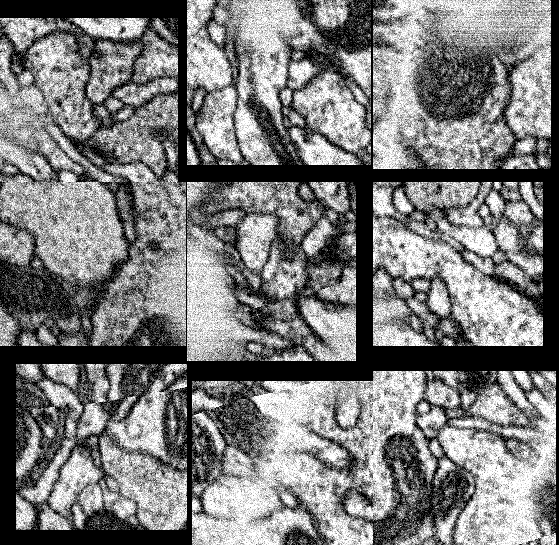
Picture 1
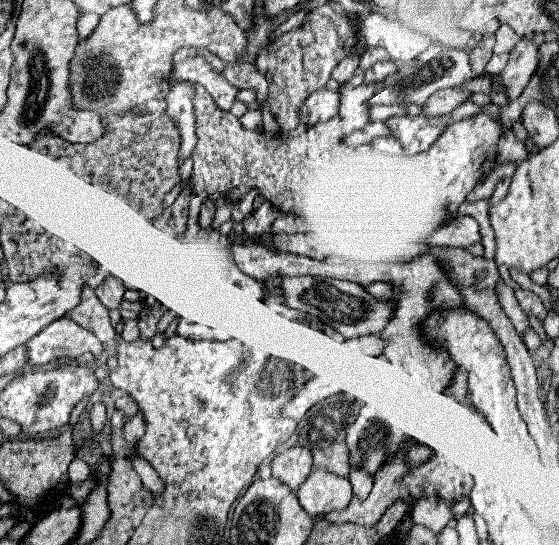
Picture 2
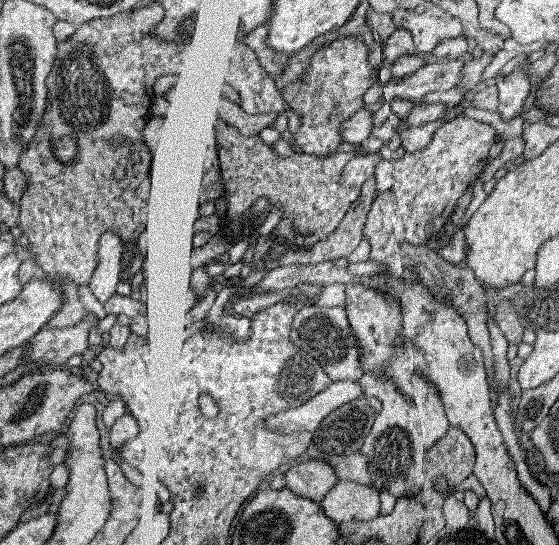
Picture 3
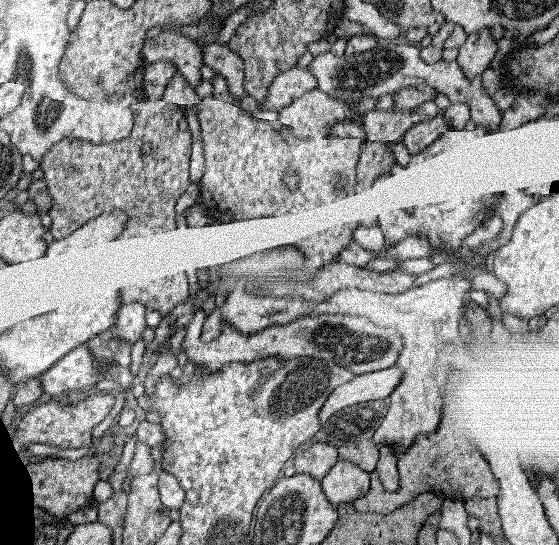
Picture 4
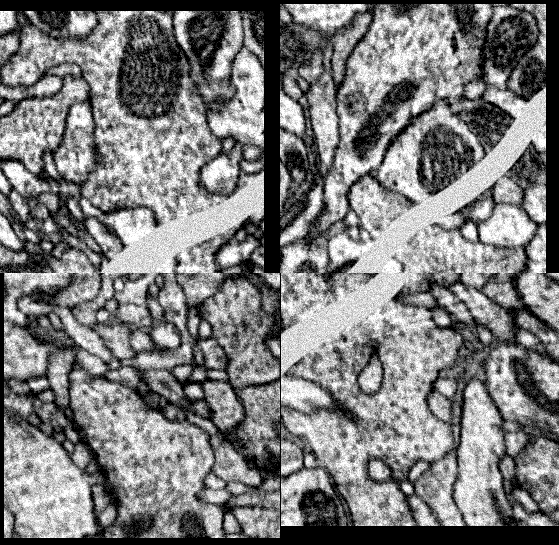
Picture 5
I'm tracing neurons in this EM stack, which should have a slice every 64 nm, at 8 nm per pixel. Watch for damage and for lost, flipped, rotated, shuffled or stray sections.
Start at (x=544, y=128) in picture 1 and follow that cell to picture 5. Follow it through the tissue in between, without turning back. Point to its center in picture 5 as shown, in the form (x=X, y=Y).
(x=244, y=118)

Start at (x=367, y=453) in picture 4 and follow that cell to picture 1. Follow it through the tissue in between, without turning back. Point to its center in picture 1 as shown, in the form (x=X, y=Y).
(x=236, y=461)

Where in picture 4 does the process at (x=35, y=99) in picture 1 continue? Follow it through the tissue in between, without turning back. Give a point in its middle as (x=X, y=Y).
(x=298, y=81)

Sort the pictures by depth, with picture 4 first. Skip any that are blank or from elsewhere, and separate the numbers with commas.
4, 2, 3, 5, 1

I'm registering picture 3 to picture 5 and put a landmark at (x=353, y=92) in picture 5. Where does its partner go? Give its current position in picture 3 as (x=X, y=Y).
(x=469, y=351)

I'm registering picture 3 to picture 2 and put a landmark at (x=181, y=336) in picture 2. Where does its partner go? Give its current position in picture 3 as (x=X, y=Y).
(x=198, y=345)

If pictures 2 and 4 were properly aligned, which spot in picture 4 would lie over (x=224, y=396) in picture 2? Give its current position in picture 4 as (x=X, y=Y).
(x=246, y=410)

